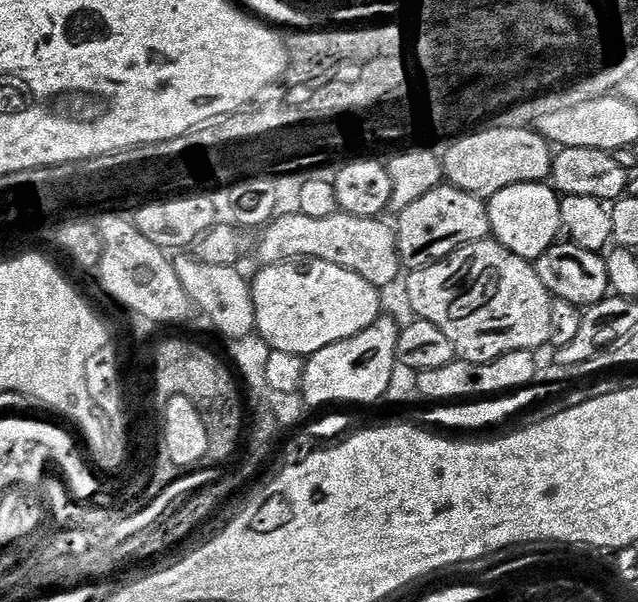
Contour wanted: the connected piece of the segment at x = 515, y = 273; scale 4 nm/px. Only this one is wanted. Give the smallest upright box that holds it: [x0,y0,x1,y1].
[406,239,554,363]

